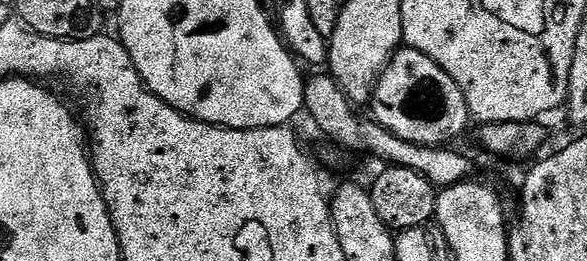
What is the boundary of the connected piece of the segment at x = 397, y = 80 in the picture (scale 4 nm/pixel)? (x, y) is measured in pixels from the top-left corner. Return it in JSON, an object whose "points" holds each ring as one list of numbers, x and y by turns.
{"points":[[400,48,381,72,375,94,369,103,370,113,385,129,413,144,447,146,467,130,472,121,465,96,437,63,421,52]]}

